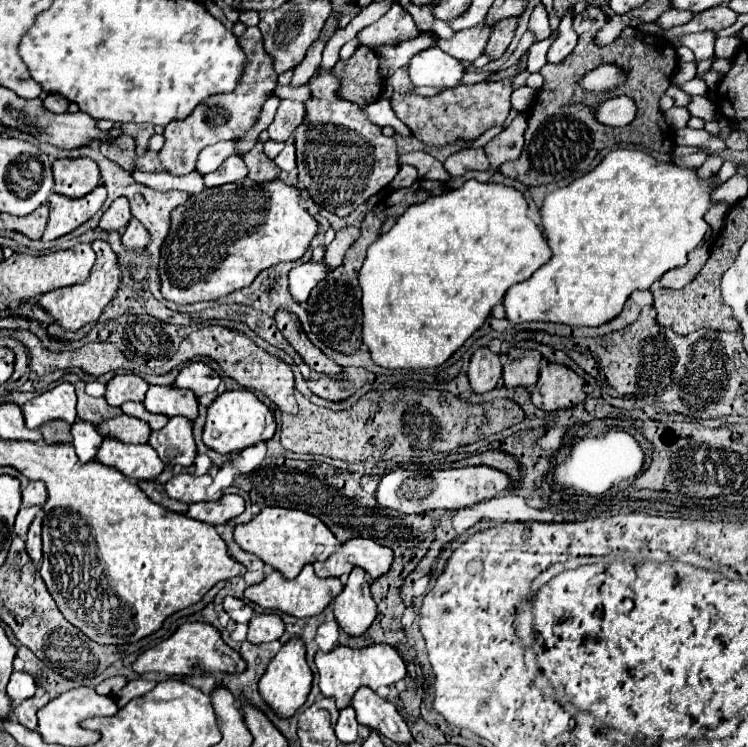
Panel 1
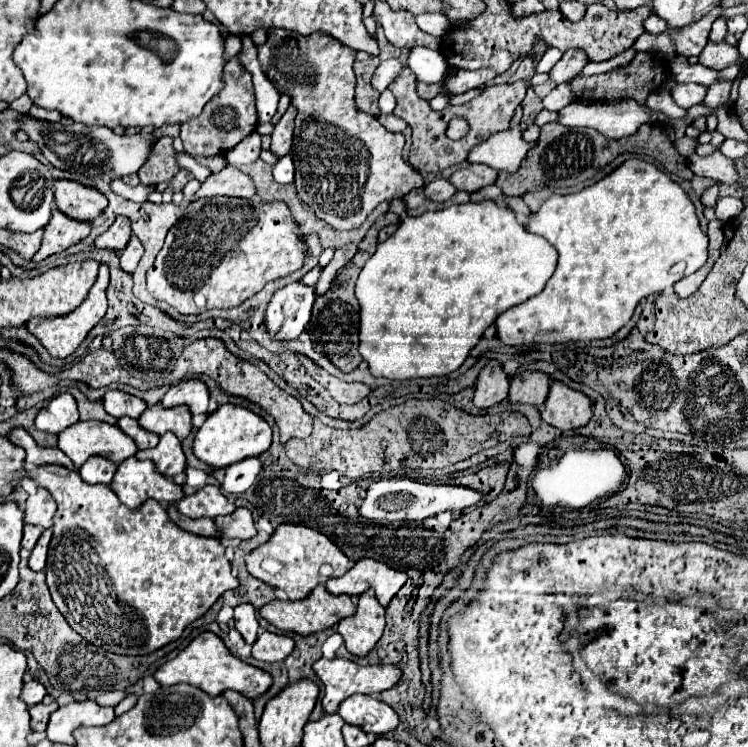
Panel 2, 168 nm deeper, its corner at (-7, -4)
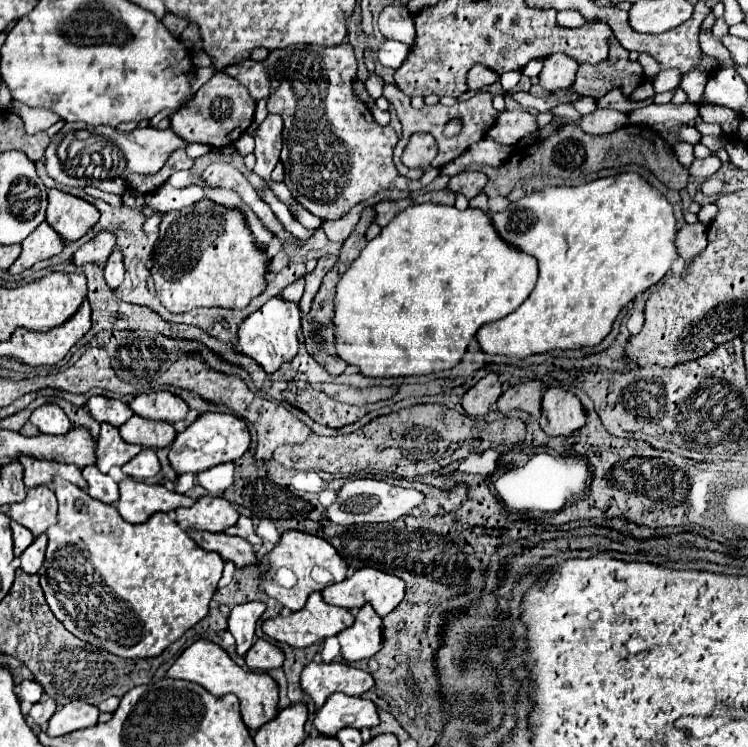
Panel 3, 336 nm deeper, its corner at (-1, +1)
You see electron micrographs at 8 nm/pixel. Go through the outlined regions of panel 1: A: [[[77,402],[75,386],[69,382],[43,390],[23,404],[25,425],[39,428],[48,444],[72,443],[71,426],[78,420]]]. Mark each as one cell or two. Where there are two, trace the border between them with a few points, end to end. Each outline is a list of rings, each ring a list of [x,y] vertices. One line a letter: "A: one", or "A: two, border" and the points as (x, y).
A: two, border (71, 425), (64, 419), (50, 419), (39, 428)

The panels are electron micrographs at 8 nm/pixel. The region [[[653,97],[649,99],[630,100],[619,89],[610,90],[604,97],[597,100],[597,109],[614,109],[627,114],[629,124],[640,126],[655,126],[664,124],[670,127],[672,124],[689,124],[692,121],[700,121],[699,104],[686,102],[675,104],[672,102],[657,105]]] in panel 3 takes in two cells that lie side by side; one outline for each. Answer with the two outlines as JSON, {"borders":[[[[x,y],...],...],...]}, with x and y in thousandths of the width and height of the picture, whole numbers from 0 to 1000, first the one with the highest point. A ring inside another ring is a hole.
{"borders":[[[[828,119],[816,120],[807,130],[803,130],[798,134],[798,146],[821,146],[822,149],[829,149],[832,151],[838,153],[848,146],[856,146],[856,143],[862,143],[864,141],[869,141],[869,138],[874,138],[873,130],[868,133],[854,134],[850,137],[849,134],[842,134],[841,130],[837,130]]],[[[894,137],[888,141],[869,138],[869,141],[840,150],[838,158],[841,166],[870,170],[888,166],[896,170],[904,165],[921,166],[925,162],[936,162],[934,153],[934,139],[929,138],[902,139]]]]}

